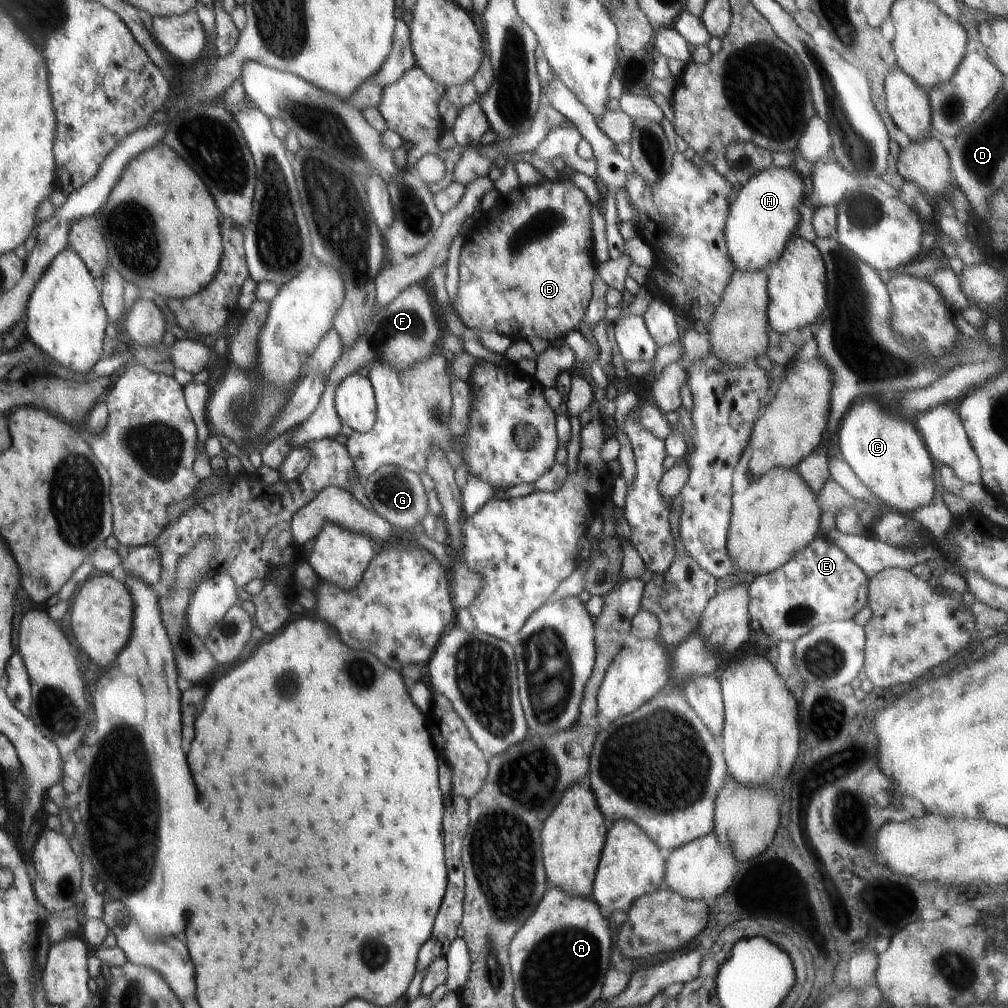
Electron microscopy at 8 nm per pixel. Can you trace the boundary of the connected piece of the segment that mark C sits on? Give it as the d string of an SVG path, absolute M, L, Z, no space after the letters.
M862 400L850 408L837 434L842 458L854 474L882 500L882 510L912 514L932 502L936 488L932 457L919 430L914 430L906 418L886 412L874 400Z

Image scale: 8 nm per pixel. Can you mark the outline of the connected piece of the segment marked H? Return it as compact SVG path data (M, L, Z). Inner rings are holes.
M773 164L771 169L765 169L762 172L756 173L746 184L740 186L736 200L730 204L727 222L725 224L725 241L730 260L735 264L735 268L738 271L744 271L747 273L757 273L758 271L764 271L766 266L774 266L776 262L781 260L783 253L785 252L786 243L792 238L795 228L799 219L799 204L806 204L808 197L802 192L802 179L798 175L794 174L788 168L778 168Z

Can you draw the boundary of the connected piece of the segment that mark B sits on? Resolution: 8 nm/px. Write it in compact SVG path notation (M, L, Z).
M561 175L555 180L547 179L536 185L519 185L512 192L507 194L498 192L495 206L491 208L480 220L470 224L467 236L463 242L459 258L459 282L456 294L456 301L453 308L460 317L460 320L472 330L480 332L490 332L490 334L500 334L508 336L513 342L529 341L530 338L543 338L549 340L551 344L566 336L568 332L578 328L584 318L589 300L592 296L592 285L596 274L596 260L594 258L594 244L592 225L590 220L590 204L586 194L574 184L571 177Z

